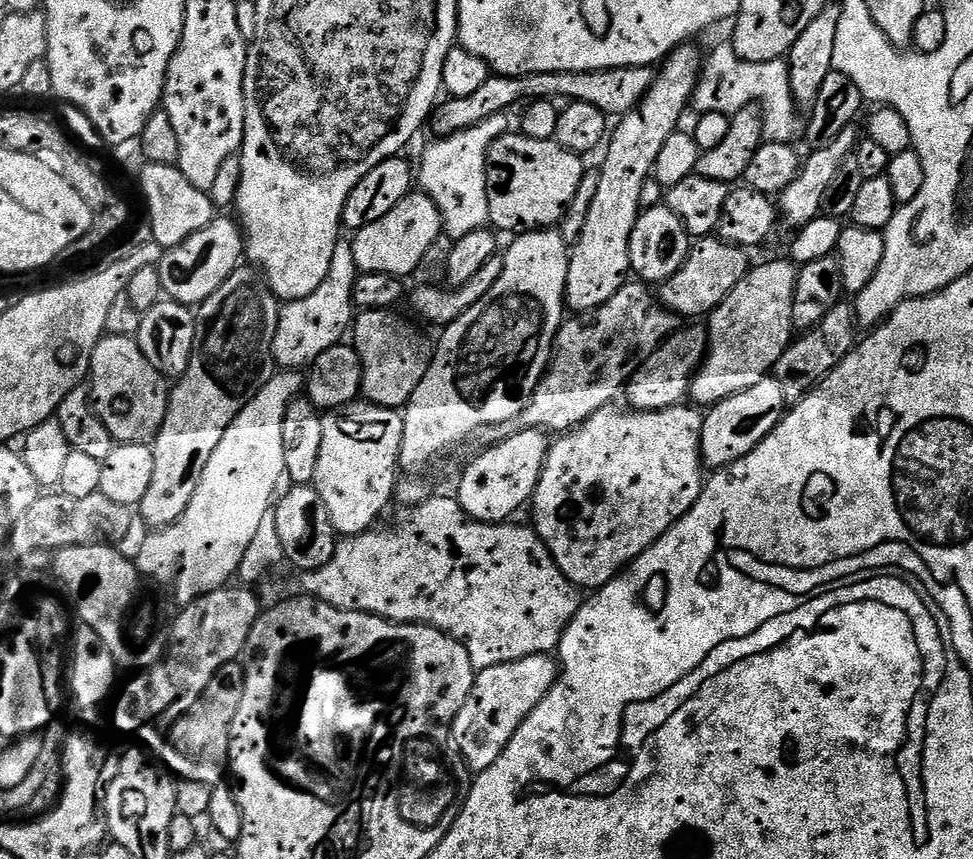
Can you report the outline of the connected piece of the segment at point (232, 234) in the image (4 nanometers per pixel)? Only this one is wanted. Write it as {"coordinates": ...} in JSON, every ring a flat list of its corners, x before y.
{"coordinates":[[231,215,221,216,224,216,221,220,220,217,213,219,200,232,190,234,186,242,167,249,161,255,158,267,167,299,189,306,202,305,210,294,214,294,214,290,218,290,218,286,222,286,222,282,226,282,226,278,230,278,235,268,241,267,246,252,244,233]]}

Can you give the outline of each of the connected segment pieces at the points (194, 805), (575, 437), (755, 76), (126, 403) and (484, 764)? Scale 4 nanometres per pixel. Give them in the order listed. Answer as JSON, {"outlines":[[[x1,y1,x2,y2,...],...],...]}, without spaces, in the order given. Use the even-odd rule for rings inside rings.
{"outlines":[[[233,662,222,666,222,670,210,678,210,686,206,686,202,698,198,698,198,702,194,702,194,706,190,706,190,710,172,725,172,731,166,737,168,753,163,763,176,779,176,811,179,815,203,817,210,806,215,787,225,779,228,739,232,736,234,714,238,714,238,702,242,702,243,693,243,663]],[[628,406,616,407,599,408,588,420,584,420,575,428,563,433,557,439,560,441,557,444,555,441,549,447,548,456,544,459,544,466,540,469,536,482,536,492,530,501,532,516,536,519,534,527,540,536,540,541,550,550,554,562,562,570,564,577,581,590,605,588,611,580,616,579,625,568,631,565,632,561,638,559,652,544,657,544,696,505,696,500,702,491,700,434,704,425,704,417,699,407,677,406,675,408,663,408,657,412,638,412]],[[724,38,707,55,700,80,692,96,697,113,720,113,731,116,747,105,757,103,763,110,763,138,765,143,793,143,804,128,804,122,793,91,790,90,788,63,785,59,770,62,746,62,738,58,731,39]],[[105,335,92,355,90,399,116,444,148,444,156,439,168,413,170,388,165,377,142,354,131,335]],[[551,655,527,656,514,662,506,662,498,666,481,668,477,671,476,681,470,690,470,698,462,706,462,710,457,713,456,720,452,723,452,738,457,752,464,758,468,765,468,771,472,774,485,772,495,760,502,754,502,750,510,742,510,738,518,730,518,726,528,717,542,702,542,698,556,685,558,675,558,664]]]}

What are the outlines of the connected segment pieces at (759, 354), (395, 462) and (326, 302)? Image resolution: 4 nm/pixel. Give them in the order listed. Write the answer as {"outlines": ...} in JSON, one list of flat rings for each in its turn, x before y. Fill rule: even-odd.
{"outlines":[[[791,259,772,260,769,264,760,264,753,267,730,290,730,294,707,317,708,352,704,362,696,371,696,377,690,381,690,400,696,406,711,406,724,400,728,396,738,394,773,371,775,364,794,340,794,325,792,323,792,303,796,293,796,277,798,268]],[[357,402,331,409,322,422,322,450,314,487,326,502,333,533,341,537,369,531,397,495,400,447,404,433,403,415,395,408]],[[341,247,330,262,330,274,314,294,306,298,287,301,281,307,278,318,278,330,274,334,274,354,277,365,284,370,304,370,319,356,326,354,330,346,341,343,349,335,354,324,354,305,352,287,356,281,358,269,352,257,351,247]]]}

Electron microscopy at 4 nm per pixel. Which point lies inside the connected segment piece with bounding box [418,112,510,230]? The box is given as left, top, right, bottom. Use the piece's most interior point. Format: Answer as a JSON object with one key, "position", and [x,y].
{"position":[452,173]}

